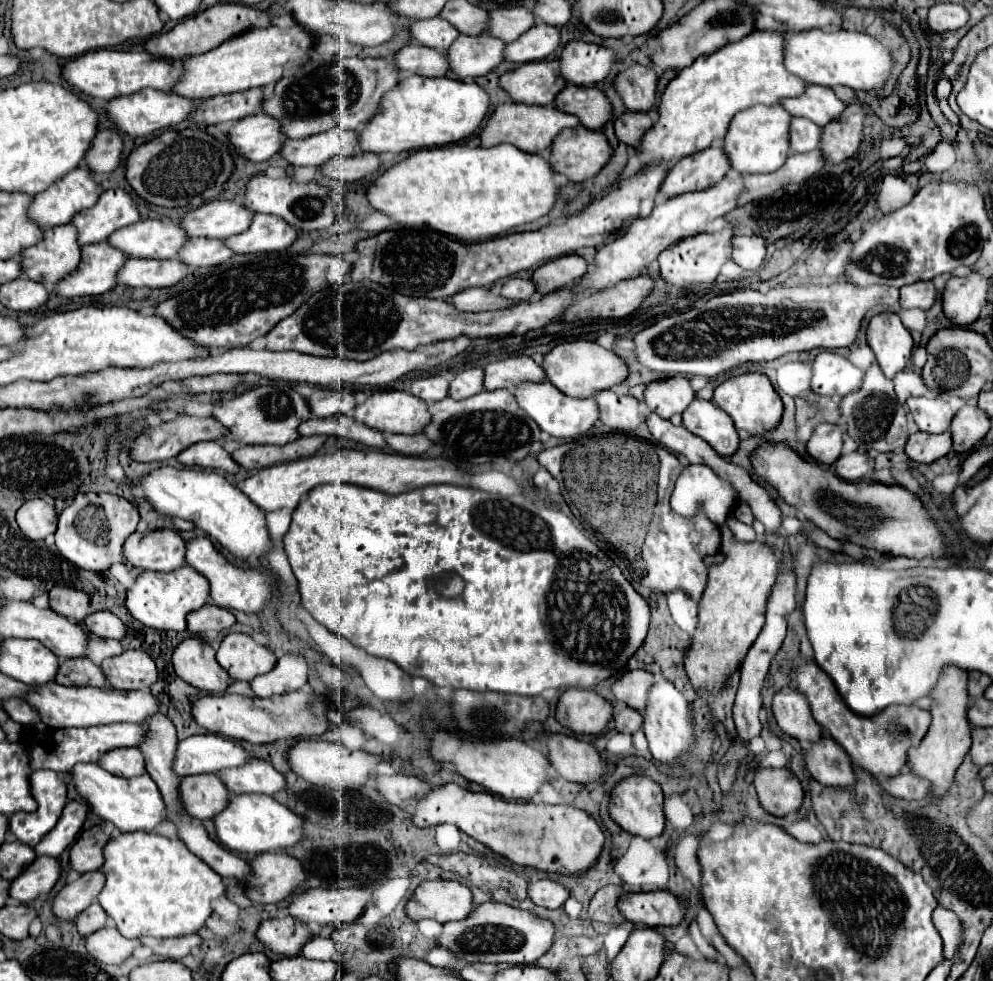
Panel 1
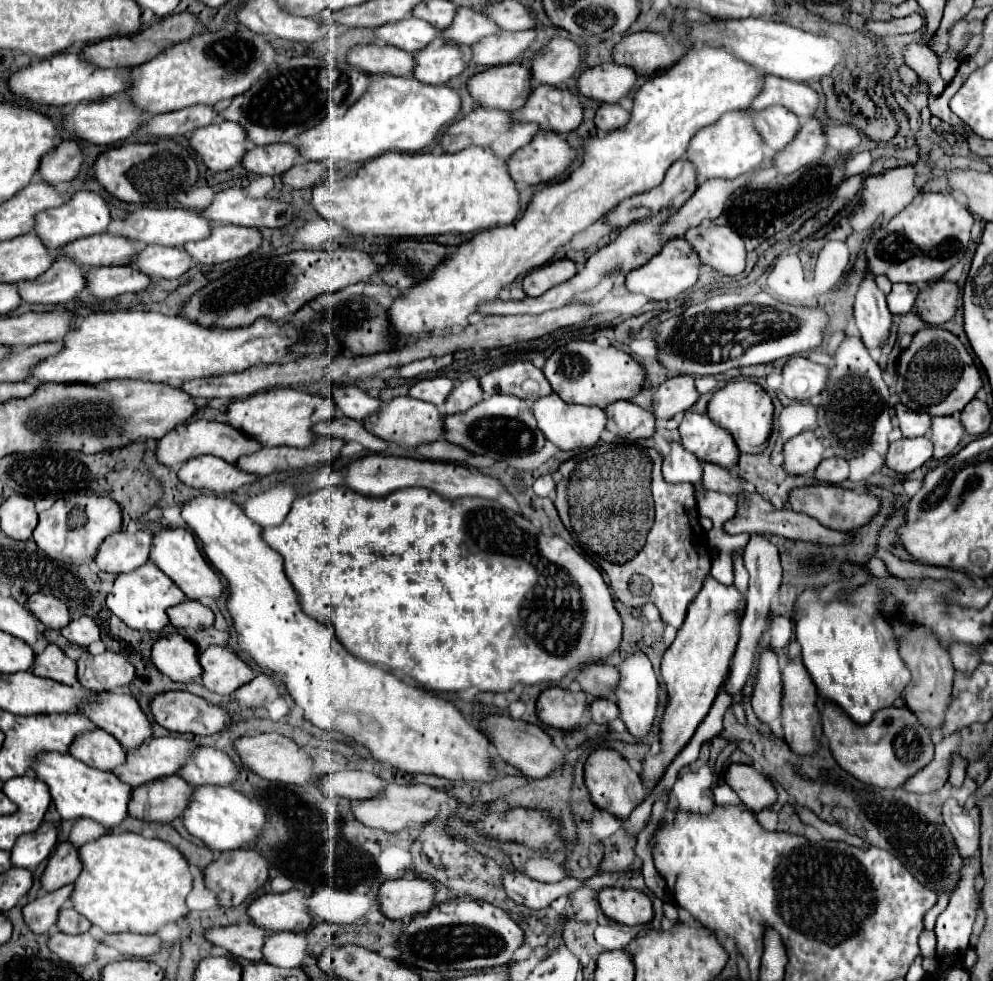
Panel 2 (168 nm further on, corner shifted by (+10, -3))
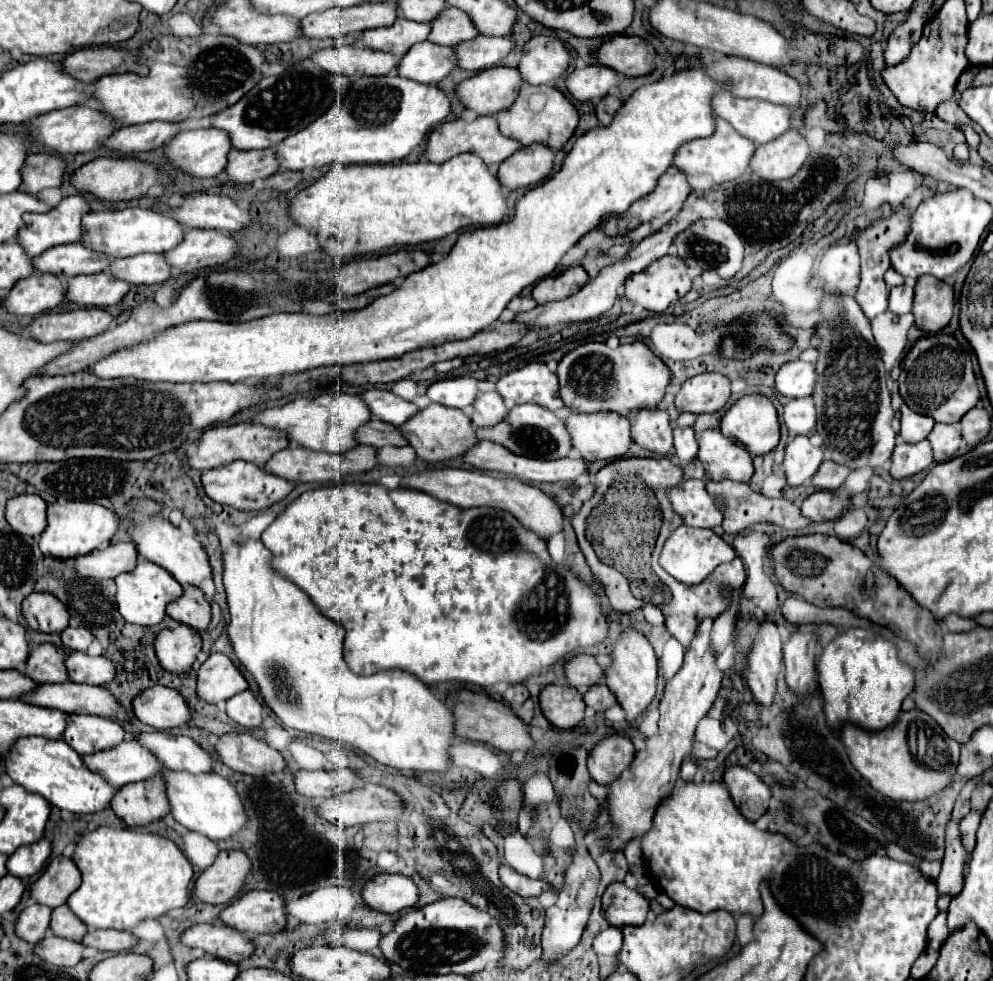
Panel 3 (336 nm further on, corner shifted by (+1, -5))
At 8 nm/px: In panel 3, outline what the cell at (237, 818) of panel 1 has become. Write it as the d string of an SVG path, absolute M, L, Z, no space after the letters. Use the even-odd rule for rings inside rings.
M162 769L160 775L166 777L166 791L168 801L172 807L174 819L190 831L202 833L212 841L226 841L236 835L248 823L248 813L242 805L242 799L234 785L224 777L210 773L210 775L186 775L180 771L166 771Z

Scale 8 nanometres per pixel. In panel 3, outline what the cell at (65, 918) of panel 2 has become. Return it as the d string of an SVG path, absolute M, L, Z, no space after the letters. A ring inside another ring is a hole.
M60 905L54 909L50 929L54 935L62 935L74 941L82 941L84 935L88 933L88 927L70 911L68 905Z

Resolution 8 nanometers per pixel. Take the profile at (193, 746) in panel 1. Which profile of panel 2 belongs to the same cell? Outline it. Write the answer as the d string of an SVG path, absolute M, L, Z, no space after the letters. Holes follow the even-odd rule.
M151 737L145 745L139 745L137 749L133 749L133 753L127 751L125 765L119 765L117 769L113 769L113 775L121 777L121 781L125 781L127 785L133 785L133 787L143 785L145 781L173 775L187 761L187 755L193 751L193 747L195 747L193 741L187 741L181 737L161 737L161 739Z

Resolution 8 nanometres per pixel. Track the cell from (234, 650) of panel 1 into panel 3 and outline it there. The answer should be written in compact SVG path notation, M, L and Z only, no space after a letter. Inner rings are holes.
M212 653L198 669L196 693L208 703L220 703L248 689L248 681L224 653Z

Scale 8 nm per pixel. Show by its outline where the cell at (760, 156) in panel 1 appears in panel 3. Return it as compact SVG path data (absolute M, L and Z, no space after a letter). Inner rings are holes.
M718 119L718 127L716 127L714 135L706 137L706 139L694 139L694 143L686 143L686 147L682 147L682 151L678 151L678 159L674 159L674 165L680 171L686 171L686 175L706 173L714 179L714 183L726 183L726 181L738 179L740 175L746 173L746 169L750 167L750 161L754 157L754 151L756 151L754 141L750 141L748 137L734 131L734 127L730 127L730 123L726 123L724 119Z

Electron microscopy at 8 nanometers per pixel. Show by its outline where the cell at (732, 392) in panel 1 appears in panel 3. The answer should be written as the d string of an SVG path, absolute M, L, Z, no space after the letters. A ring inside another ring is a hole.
M746 395L740 397L722 417L720 423L720 431L722 435L742 443L752 455L766 455L770 453L780 439L780 423L778 423L778 413L774 403L764 397L764 395Z

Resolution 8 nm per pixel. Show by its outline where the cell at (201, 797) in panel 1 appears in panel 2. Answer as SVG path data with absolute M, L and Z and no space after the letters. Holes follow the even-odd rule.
M179 775L147 781L133 789L133 801L129 801L129 815L143 821L169 823L183 813L191 795L189 783Z

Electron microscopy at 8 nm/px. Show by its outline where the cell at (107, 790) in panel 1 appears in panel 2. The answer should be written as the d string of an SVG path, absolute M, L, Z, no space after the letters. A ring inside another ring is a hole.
M45 753L37 765L33 765L33 777L47 783L51 799L55 803L61 819L87 817L101 823L105 829L113 829L127 817L127 803L131 797L131 787L121 783L113 773L93 769L83 761L77 761L69 753Z

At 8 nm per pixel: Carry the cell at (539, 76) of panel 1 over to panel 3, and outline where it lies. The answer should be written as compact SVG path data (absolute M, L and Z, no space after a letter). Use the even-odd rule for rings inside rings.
M492 67L464 79L458 97L466 109L480 115L496 115L512 107L522 87L522 75L512 67Z

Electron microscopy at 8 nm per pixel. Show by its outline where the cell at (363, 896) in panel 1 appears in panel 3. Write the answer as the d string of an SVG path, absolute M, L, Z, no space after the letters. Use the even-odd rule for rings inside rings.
M248 891L230 903L220 919L224 925L248 935L278 933L288 925L286 901L276 891Z

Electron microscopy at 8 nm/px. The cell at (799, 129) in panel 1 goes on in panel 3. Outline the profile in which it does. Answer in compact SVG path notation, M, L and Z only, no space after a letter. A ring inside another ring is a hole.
M732 93L718 95L718 99L714 99L714 111L718 111L718 117L726 119L738 133L754 139L756 145L778 139L792 125L790 109L786 105L740 99Z

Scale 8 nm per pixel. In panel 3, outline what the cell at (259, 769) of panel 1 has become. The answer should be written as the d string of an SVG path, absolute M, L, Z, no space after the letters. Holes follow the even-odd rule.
M154 731L138 735L138 739L142 739L142 743L146 743L150 751L154 751L154 755L158 755L166 769L200 775L212 773L216 767L216 759L210 757L210 753L204 751L198 743L194 743L190 737Z

